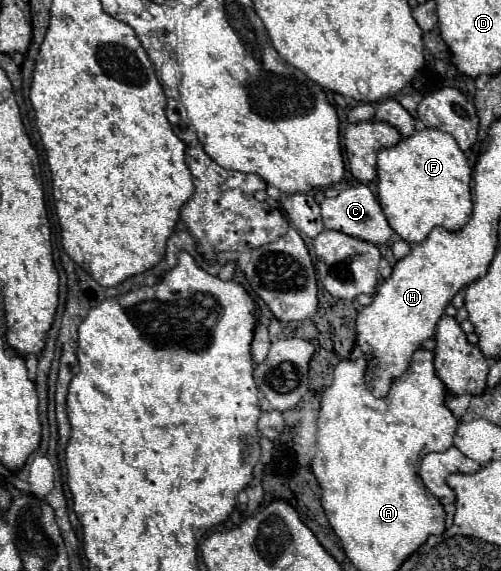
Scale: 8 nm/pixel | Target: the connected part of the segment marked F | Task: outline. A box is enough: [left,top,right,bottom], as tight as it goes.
[377,128,473,244]

